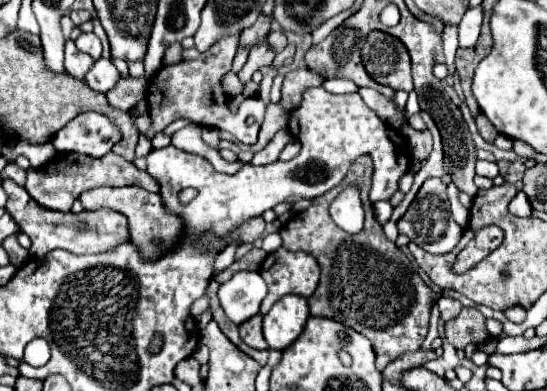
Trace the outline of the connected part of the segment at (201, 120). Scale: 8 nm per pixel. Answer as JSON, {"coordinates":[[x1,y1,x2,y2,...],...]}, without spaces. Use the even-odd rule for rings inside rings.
{"coordinates":[[238,35,234,37,226,37,222,41,218,41,216,45,210,47,210,51,206,51,200,59,196,61,182,61,178,65,170,65,170,67,162,67,148,85,148,105,150,105,150,117,152,117,152,129,146,137,154,137,158,131,162,131,164,127,168,127,172,121,184,117,190,119,198,125,208,125,208,127,216,127,222,131,232,133,240,143,246,145,254,145,264,113,266,113,266,103,258,96,246,98,238,106,238,111,232,113,226,107,226,101,222,101,221,78,231,71,232,62,236,55,236,45,238,45],[246,117,254,117,254,125,246,125]]}

